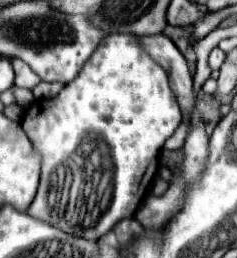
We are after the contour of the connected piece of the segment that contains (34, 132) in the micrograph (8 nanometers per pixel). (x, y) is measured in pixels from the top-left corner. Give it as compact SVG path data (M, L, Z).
M109 34L81 72L55 98L35 100L21 120L33 150L41 156L41 182L27 214L85 240L99 240L119 220L131 218L147 194L145 178L157 170L159 150L181 124L179 104L169 88L165 70L137 44L135 34Z

